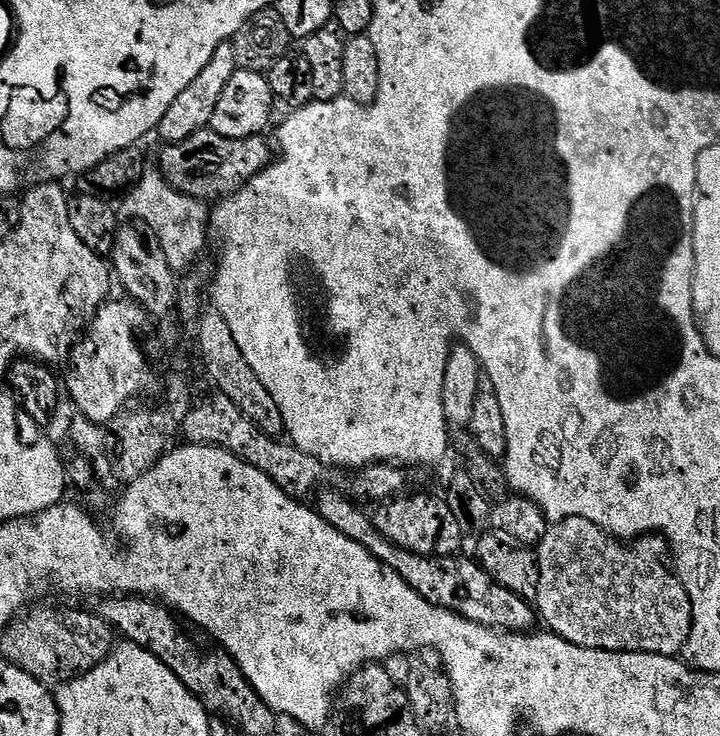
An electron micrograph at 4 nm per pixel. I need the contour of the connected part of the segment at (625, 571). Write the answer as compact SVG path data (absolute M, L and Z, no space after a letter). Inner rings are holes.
M564 518L549 525L535 551L539 564L538 590L534 601L537 615L549 631L583 648L677 657L687 645L692 628L688 593L670 572L668 574L630 548L584 518Z

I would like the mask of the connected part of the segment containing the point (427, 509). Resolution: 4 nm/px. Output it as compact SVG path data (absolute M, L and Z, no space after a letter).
M414 494L406 498L394 498L390 501L381 503L381 506L376 512L371 515L375 529L378 530L384 538L390 542L394 542L400 549L410 550L411 553L422 554L423 556L430 555L457 555L461 551L462 539L464 533L458 526L458 522L454 519L454 514L450 508L446 506L441 497L428 496L426 494Z

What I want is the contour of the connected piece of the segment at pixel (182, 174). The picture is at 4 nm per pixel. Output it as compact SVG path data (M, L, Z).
M208 126L190 134L184 141L169 143L164 149L158 165L164 181L182 194L193 196L201 202L227 197L270 163L268 146L259 135L244 140L231 140L213 132Z

